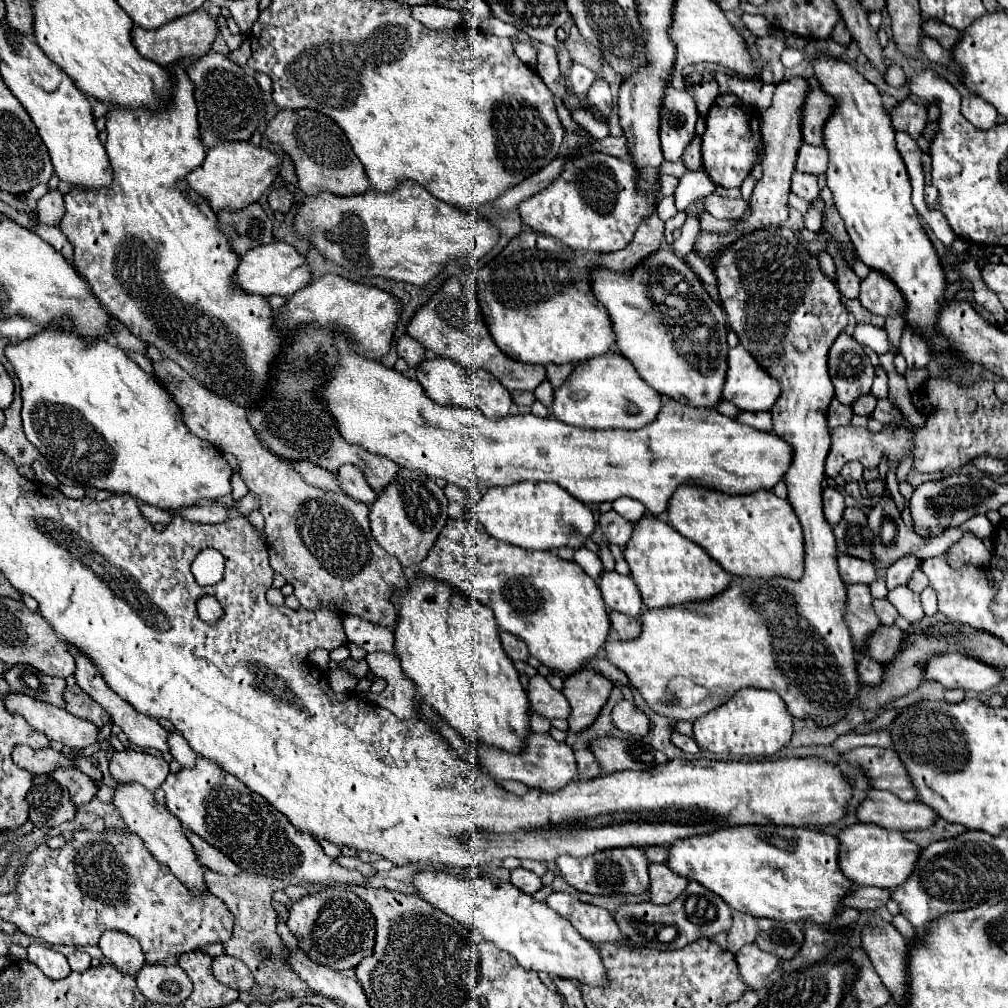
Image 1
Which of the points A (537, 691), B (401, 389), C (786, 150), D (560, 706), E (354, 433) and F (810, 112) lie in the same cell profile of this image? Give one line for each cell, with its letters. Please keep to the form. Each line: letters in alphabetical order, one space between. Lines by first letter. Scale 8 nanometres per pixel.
A D
B E
C
F

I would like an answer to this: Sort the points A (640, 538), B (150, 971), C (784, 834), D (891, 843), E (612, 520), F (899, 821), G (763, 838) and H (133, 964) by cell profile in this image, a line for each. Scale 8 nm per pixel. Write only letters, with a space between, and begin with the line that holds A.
A
B
C G
D
E
F
H

